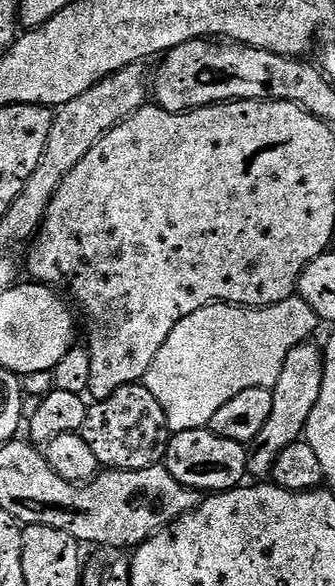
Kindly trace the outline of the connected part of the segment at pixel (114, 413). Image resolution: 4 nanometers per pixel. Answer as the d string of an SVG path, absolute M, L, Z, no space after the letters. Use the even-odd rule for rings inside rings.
M136 383L113 391L109 399L94 402L85 415L81 436L104 470L141 471L166 458L173 434L161 403L153 399L153 391L149 391L146 384Z

